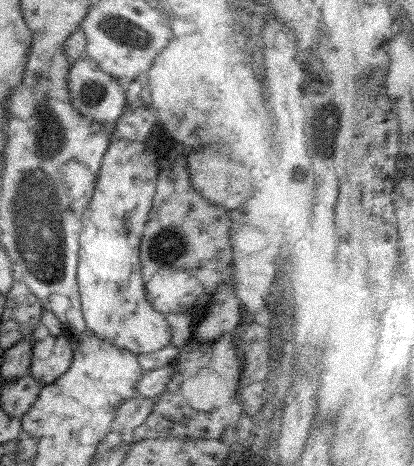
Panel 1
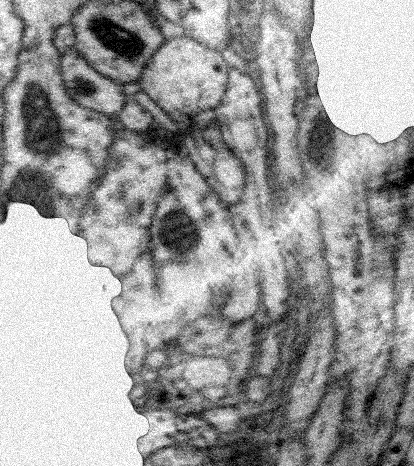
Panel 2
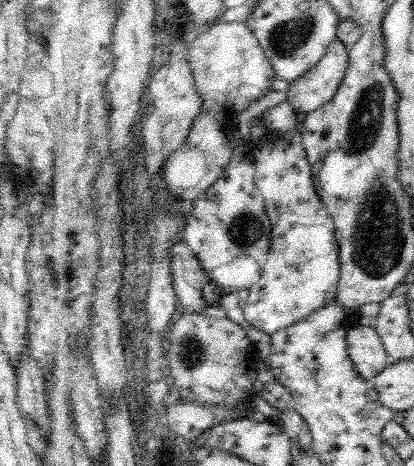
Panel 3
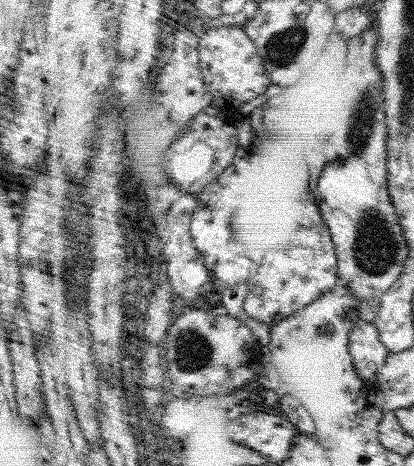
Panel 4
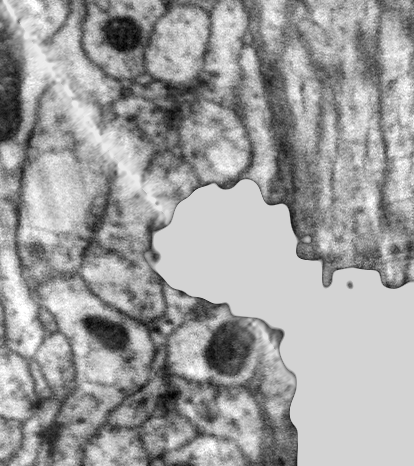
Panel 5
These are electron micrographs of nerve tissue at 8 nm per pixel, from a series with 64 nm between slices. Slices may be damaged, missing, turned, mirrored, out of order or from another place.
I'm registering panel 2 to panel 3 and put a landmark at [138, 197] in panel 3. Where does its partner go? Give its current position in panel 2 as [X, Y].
[278, 206]

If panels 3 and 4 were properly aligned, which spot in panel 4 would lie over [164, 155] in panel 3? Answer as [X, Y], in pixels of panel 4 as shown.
[169, 150]

